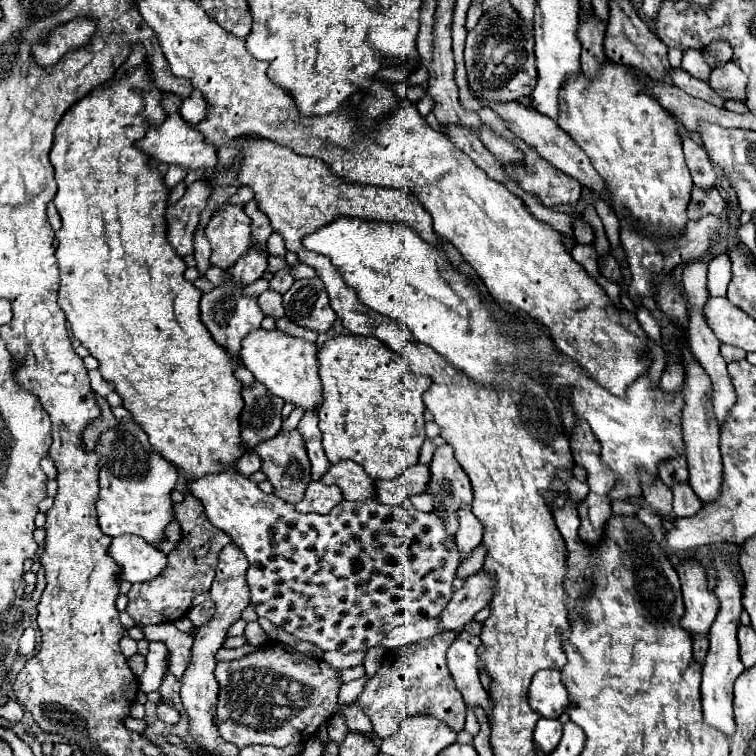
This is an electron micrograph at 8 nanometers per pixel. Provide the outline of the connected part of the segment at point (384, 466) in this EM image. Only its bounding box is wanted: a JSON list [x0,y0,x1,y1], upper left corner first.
[319,336,431,480]

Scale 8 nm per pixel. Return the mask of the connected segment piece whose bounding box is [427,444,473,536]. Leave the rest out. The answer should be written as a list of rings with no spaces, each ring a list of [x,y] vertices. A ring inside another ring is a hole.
[[[443,444],[435,450],[427,494],[435,496],[435,514],[441,520],[447,520],[445,530],[449,536],[455,536],[459,526],[455,512],[459,506],[471,504],[473,492],[471,482],[467,480],[463,468],[459,468],[459,462],[455,460],[449,444]]]

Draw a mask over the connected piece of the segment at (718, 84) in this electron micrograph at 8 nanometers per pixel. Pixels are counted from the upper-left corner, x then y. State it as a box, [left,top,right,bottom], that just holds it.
[709,62,747,102]

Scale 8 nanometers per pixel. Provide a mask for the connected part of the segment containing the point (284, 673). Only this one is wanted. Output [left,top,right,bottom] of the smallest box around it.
[215,642,347,748]

